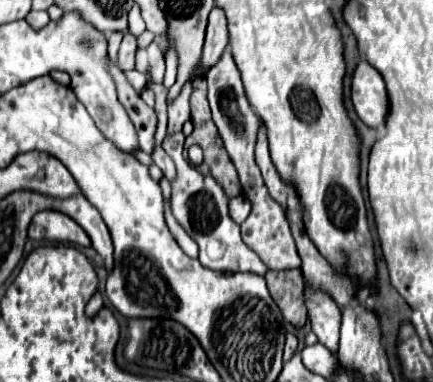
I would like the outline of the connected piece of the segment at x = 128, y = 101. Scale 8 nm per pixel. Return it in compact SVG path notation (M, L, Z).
M111 62L111 76L115 78L117 90L119 90L119 100L123 102L125 110L131 114L131 120L137 128L139 134L139 146L143 152L153 154L155 150L155 130L157 130L157 114L153 108L149 108L139 94L133 90L133 86L127 82L127 78L123 76L123 72L119 68L115 68Z

